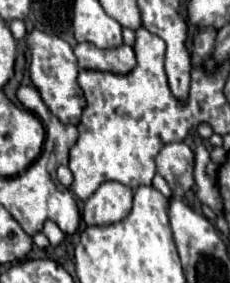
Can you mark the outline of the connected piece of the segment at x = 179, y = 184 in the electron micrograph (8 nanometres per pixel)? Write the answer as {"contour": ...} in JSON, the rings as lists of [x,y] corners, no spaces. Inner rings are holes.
{"contour":[[[183,142],[165,144],[155,158],[157,174],[161,174],[173,196],[183,196],[195,182],[193,182],[193,164],[195,156],[193,150]]]}

